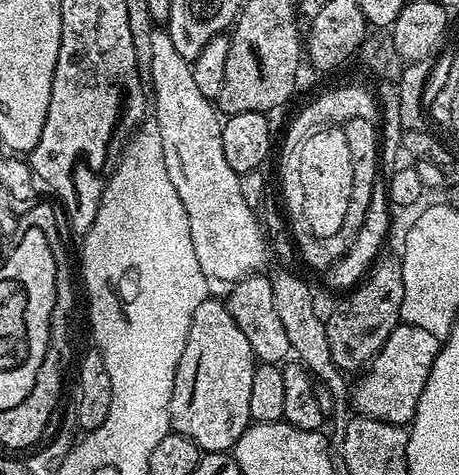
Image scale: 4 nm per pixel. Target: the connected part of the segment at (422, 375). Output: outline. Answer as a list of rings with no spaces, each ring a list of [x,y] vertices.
[[[398,324],[387,336],[387,344],[374,356],[357,383],[351,386],[351,402],[358,415],[408,427],[413,421],[423,388],[431,376],[437,353],[443,345],[426,329]]]

